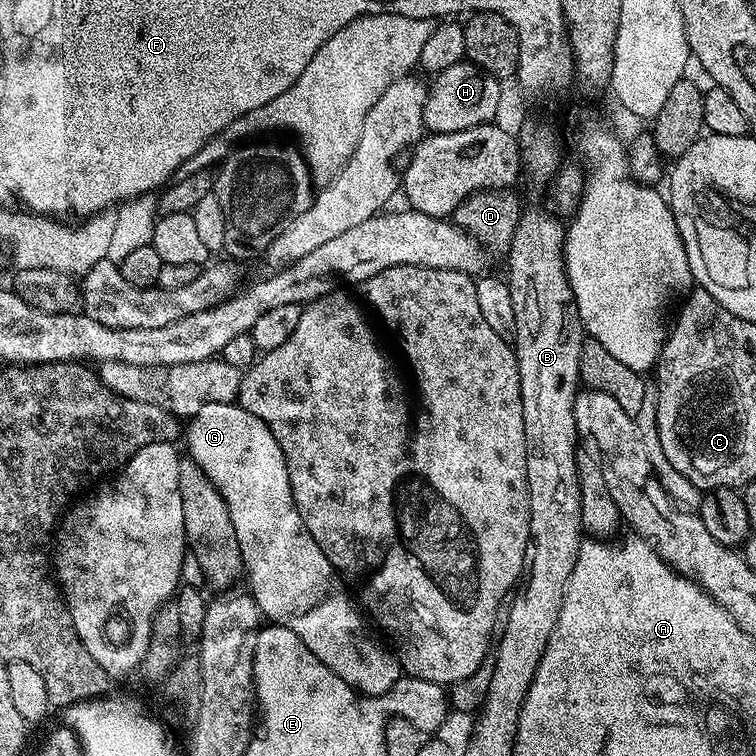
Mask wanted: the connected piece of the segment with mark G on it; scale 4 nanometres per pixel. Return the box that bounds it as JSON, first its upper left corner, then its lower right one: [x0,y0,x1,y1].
[186,402,402,698]

